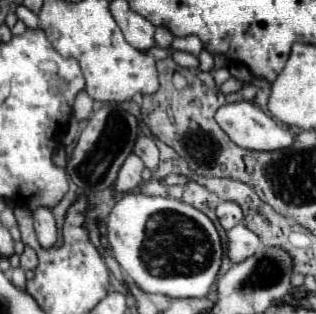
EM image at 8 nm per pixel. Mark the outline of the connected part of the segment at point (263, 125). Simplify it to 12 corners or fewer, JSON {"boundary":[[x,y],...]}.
{"boundary":[[250,101],[216,111],[220,129],[244,149],[292,145],[292,133]]}

